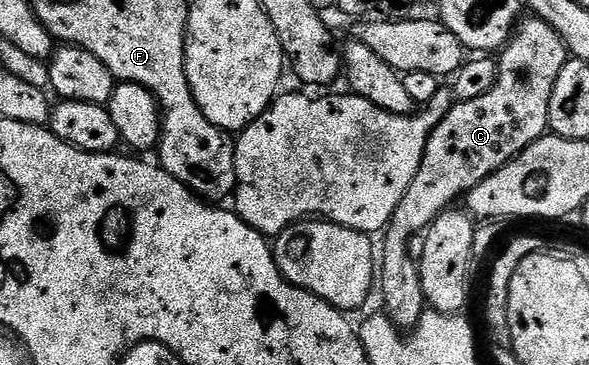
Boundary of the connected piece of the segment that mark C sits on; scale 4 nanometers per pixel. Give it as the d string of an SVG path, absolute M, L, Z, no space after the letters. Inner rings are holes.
M536 16L526 17L514 30L512 38L505 43L497 62L497 79L495 84L483 96L475 96L475 100L457 102L447 112L447 116L431 132L427 148L423 154L423 164L419 172L415 172L415 180L411 180L411 188L407 188L407 196L399 200L399 208L395 208L393 219L383 231L385 247L379 250L379 294L385 301L384 313L393 321L394 326L402 331L412 331L414 326L421 325L422 316L427 313L427 303L423 296L421 268L418 259L409 251L409 241L429 229L431 223L442 212L450 209L457 197L468 195L487 176L491 176L499 168L503 168L512 158L517 158L524 150L542 137L549 130L549 105L551 92L555 88L555 80L559 80L559 72L571 55L565 49L565 42L559 32L551 24Z

